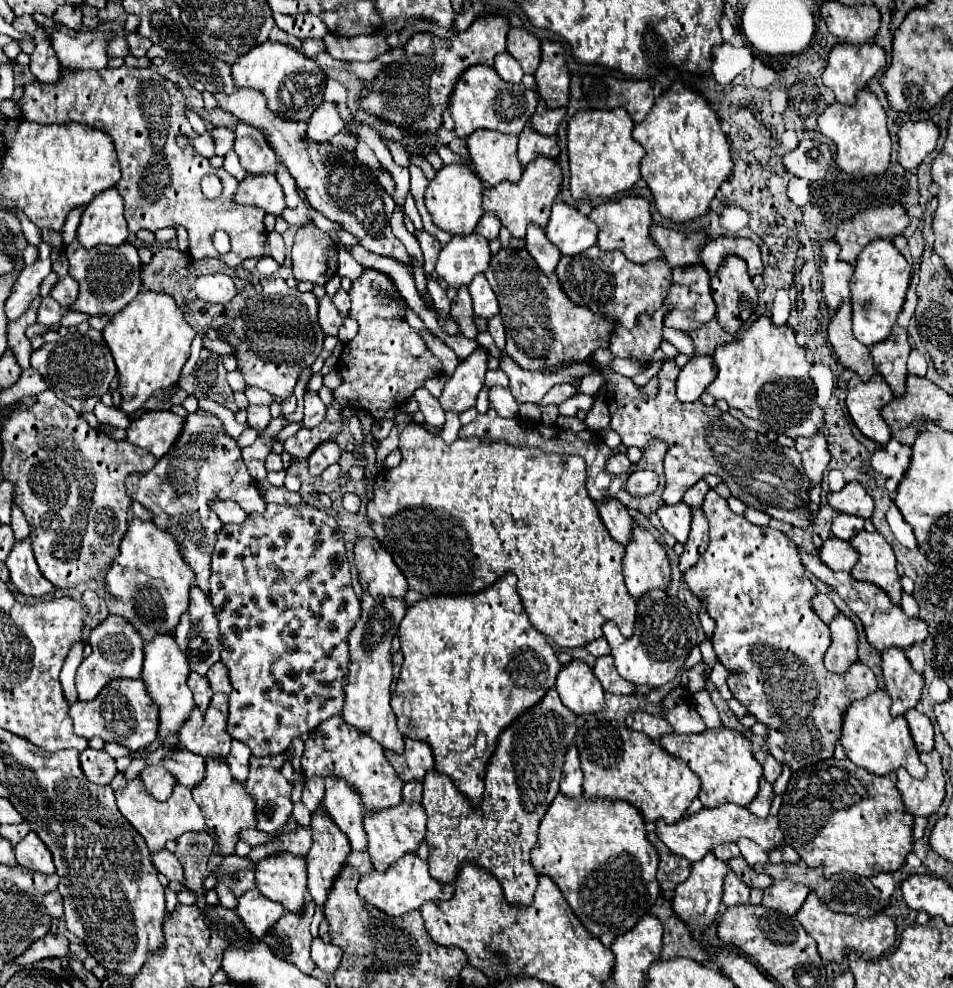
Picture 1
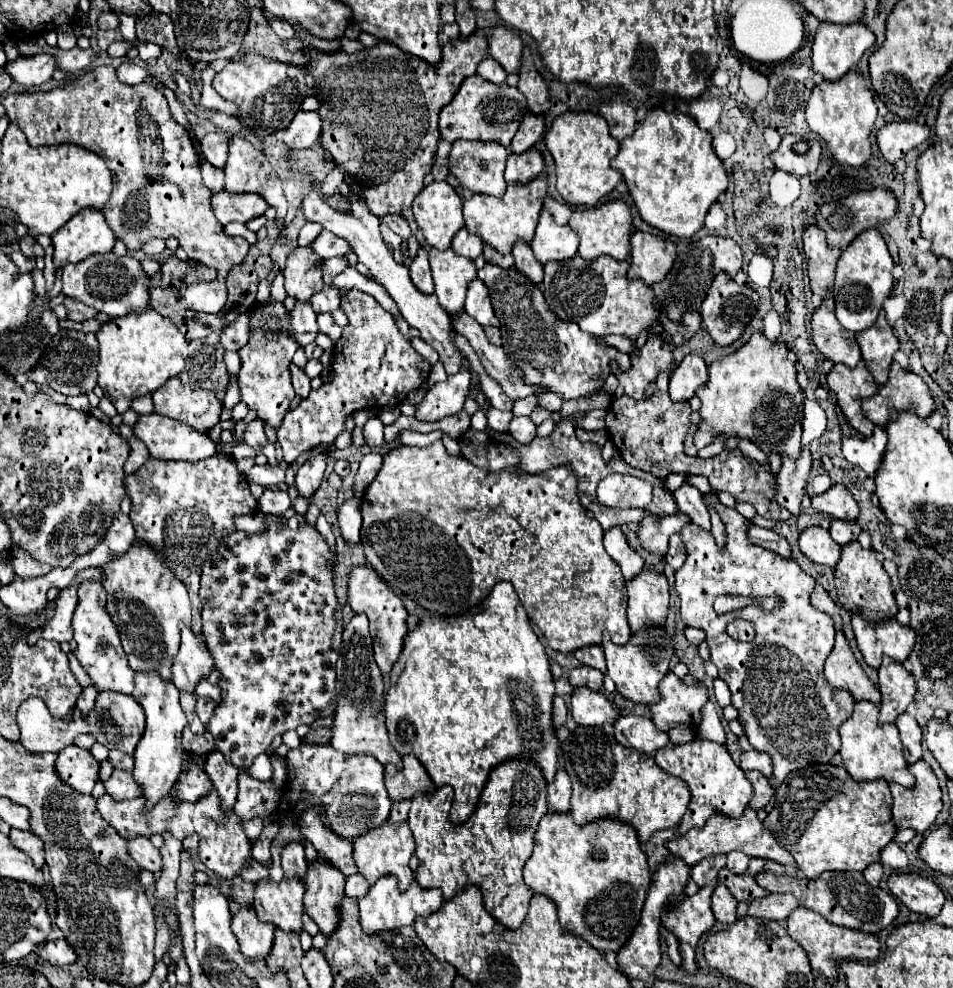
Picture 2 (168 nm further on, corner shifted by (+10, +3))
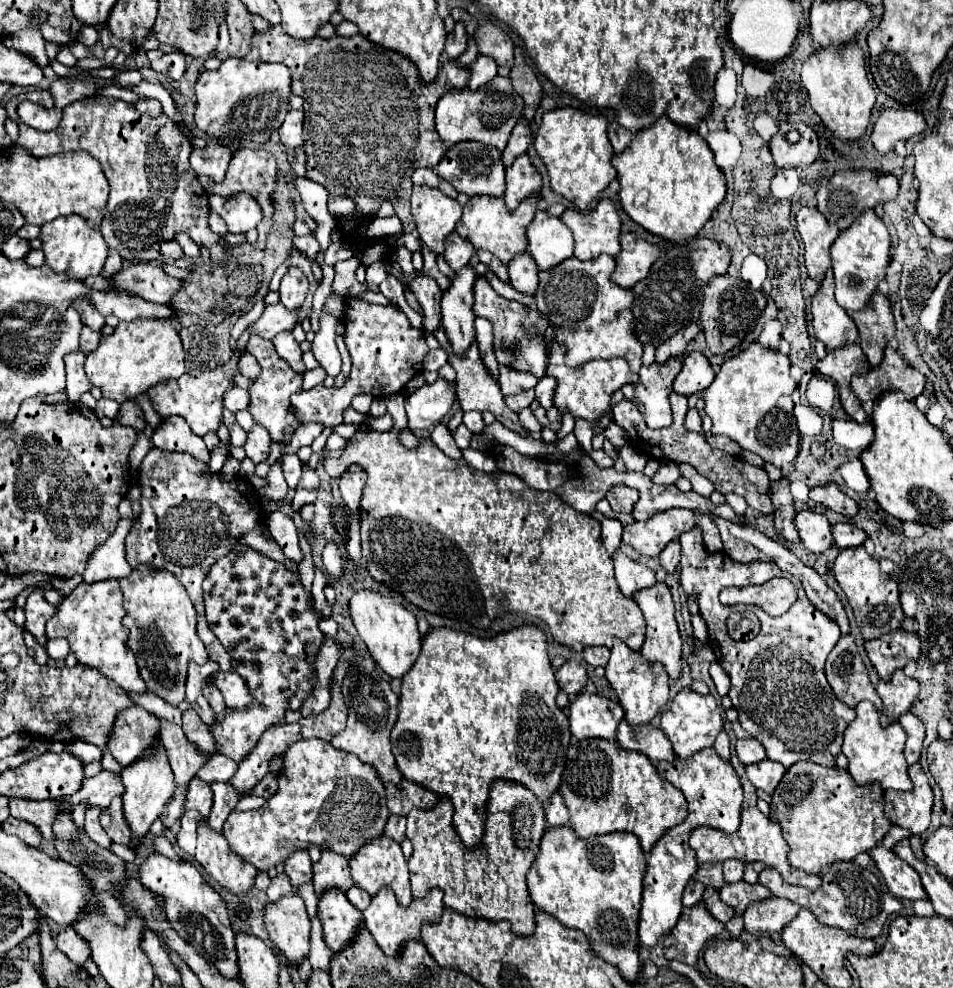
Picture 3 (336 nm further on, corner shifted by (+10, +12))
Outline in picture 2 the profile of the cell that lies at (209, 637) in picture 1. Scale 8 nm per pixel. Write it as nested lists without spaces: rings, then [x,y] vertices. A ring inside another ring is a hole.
[[[180,626],[182,630],[182,644],[178,658],[174,660],[174,686],[180,692],[194,692],[200,678],[210,674],[212,670],[212,656],[206,648],[204,636],[196,636],[188,626]]]

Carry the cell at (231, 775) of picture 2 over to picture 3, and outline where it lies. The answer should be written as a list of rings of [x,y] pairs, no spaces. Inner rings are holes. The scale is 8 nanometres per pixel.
[[[210,783],[210,789],[214,793],[214,805],[212,805],[208,823],[212,829],[222,831],[222,825],[224,825],[228,813],[234,811],[240,797],[238,797],[238,793],[234,793],[234,789],[230,789],[230,783]]]

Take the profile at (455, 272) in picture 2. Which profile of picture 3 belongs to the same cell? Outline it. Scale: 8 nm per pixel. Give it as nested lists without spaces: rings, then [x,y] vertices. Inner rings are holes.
[[[466,265],[466,269],[460,269],[450,279],[450,287],[442,293],[442,327],[458,355],[462,355],[476,339],[476,315],[472,311],[472,287],[476,277],[478,273],[474,271],[474,267]]]

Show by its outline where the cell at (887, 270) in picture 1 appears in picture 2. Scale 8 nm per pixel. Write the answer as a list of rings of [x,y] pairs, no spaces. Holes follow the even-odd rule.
[[[876,228],[864,230],[846,246],[836,262],[836,282],[834,282],[834,300],[836,300],[836,318],[838,322],[850,330],[860,332],[870,328],[876,322],[876,316],[892,292],[894,260],[886,248],[882,234]]]

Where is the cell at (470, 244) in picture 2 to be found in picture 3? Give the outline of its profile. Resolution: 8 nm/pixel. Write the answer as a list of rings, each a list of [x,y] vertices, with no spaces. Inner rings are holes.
[[[450,233],[450,237],[446,237],[446,251],[444,251],[444,259],[446,263],[458,271],[460,267],[468,265],[470,257],[476,253],[474,245],[470,245],[470,241],[466,241],[464,237],[458,237],[458,233]]]

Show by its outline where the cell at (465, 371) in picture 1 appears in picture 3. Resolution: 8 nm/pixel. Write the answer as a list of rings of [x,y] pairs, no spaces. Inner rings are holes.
[[[436,379],[432,385],[424,385],[418,391],[414,391],[412,395],[406,397],[406,415],[408,415],[408,429],[418,431],[418,429],[430,429],[434,425],[438,425],[448,411],[452,409],[452,405],[456,403],[456,383],[448,383],[444,379]]]

